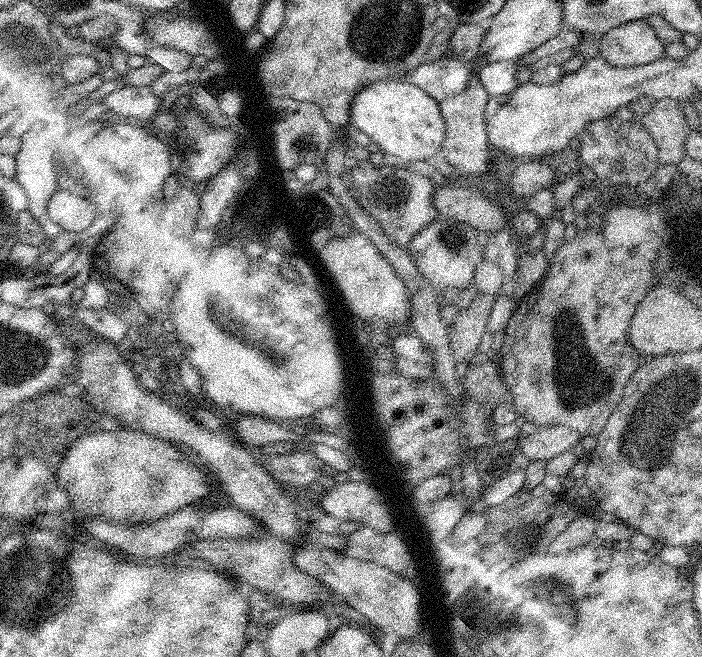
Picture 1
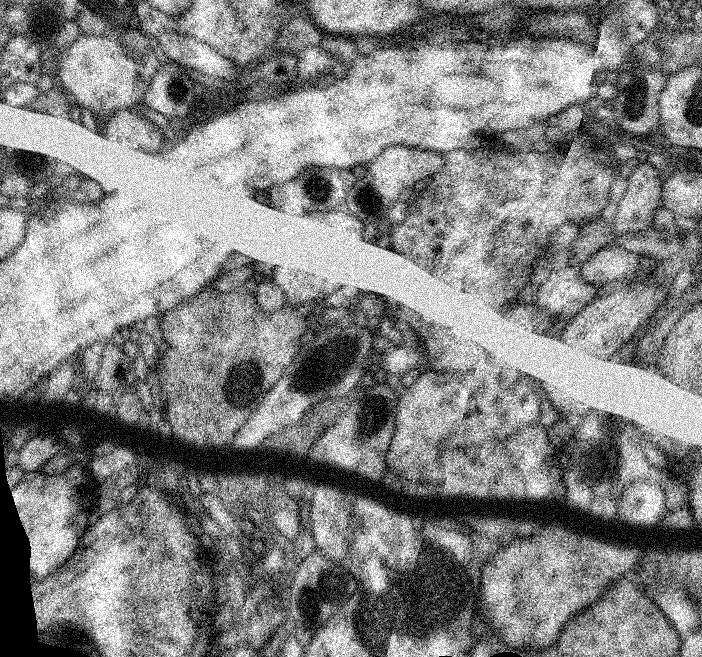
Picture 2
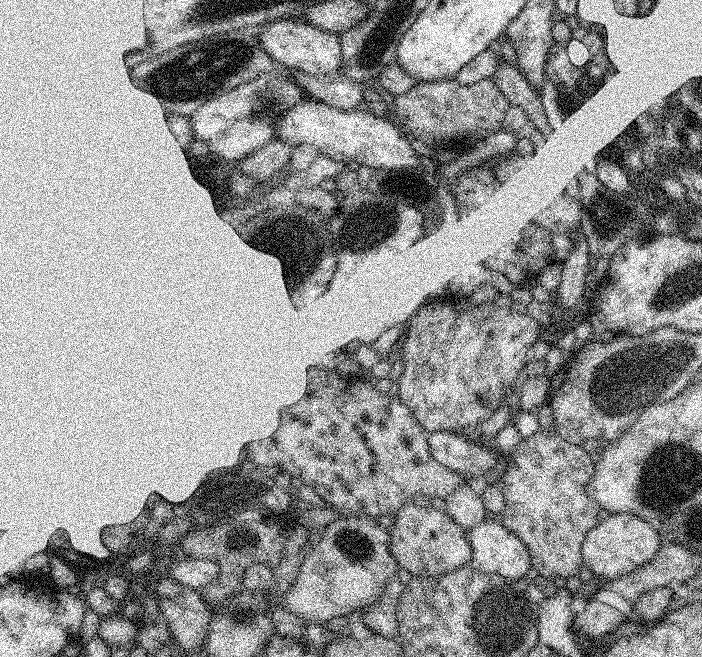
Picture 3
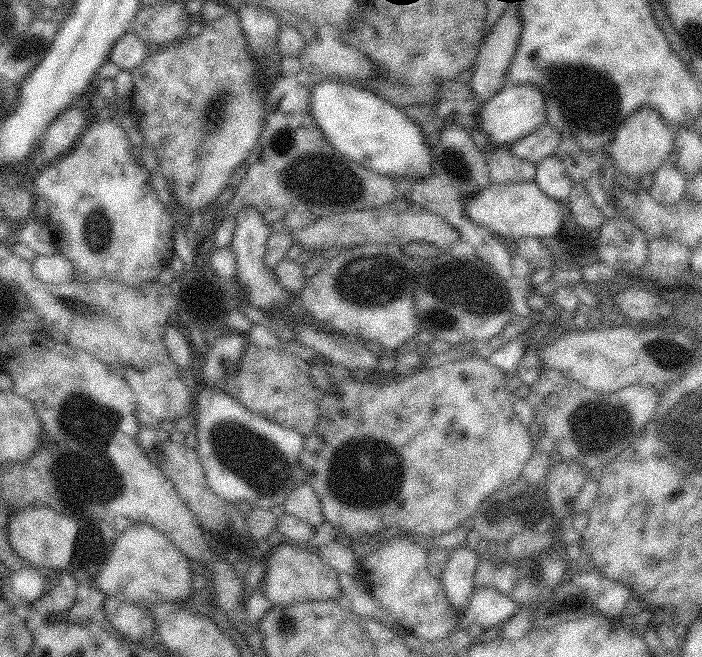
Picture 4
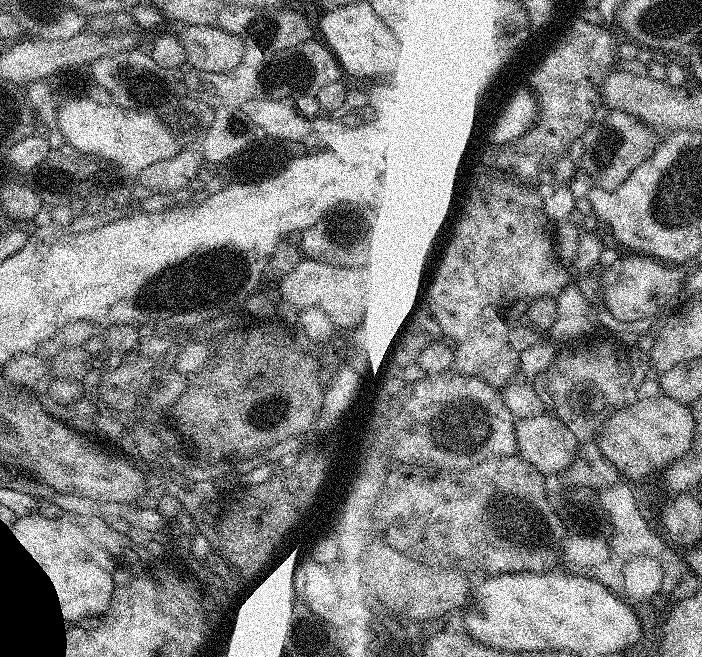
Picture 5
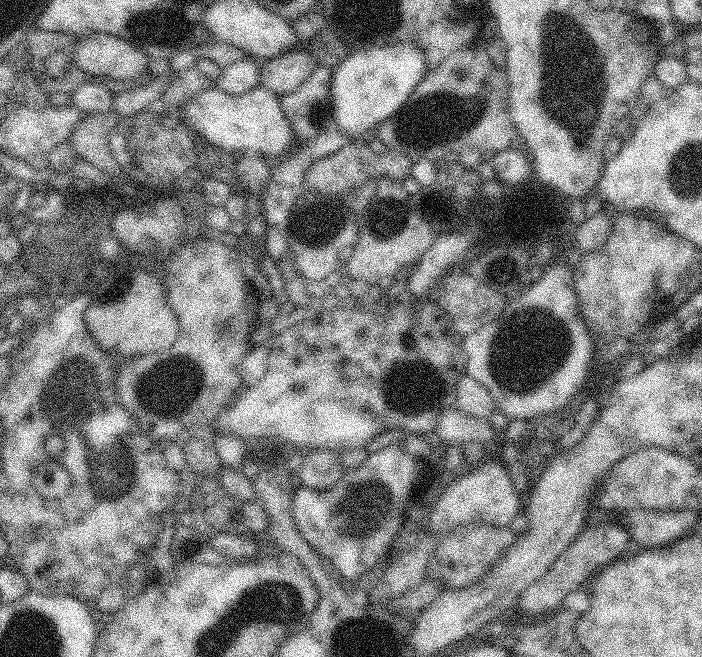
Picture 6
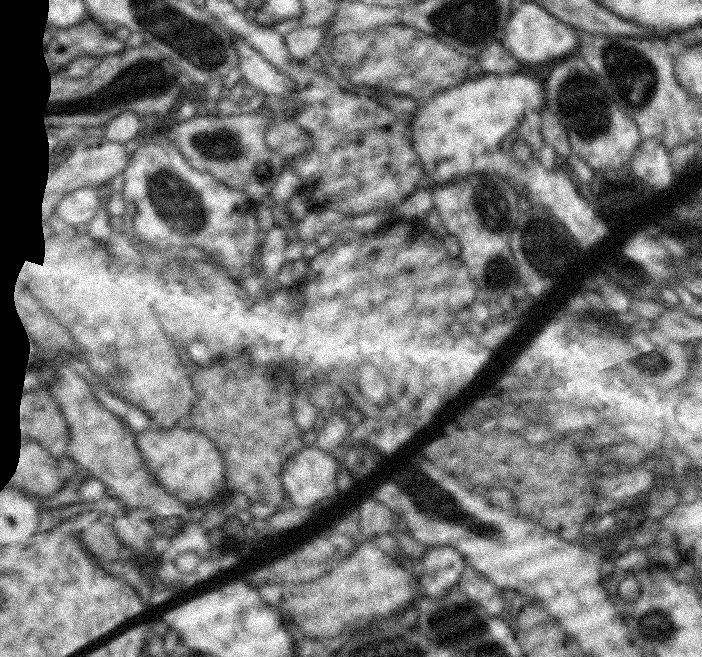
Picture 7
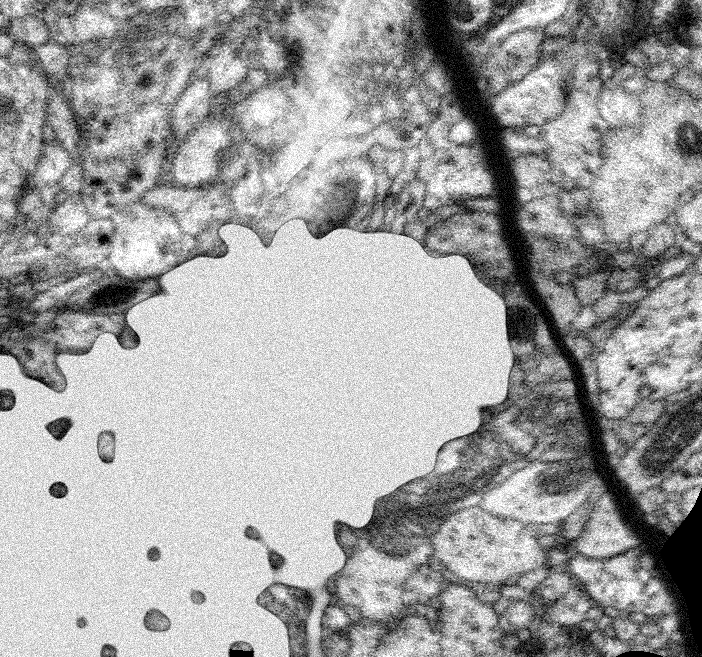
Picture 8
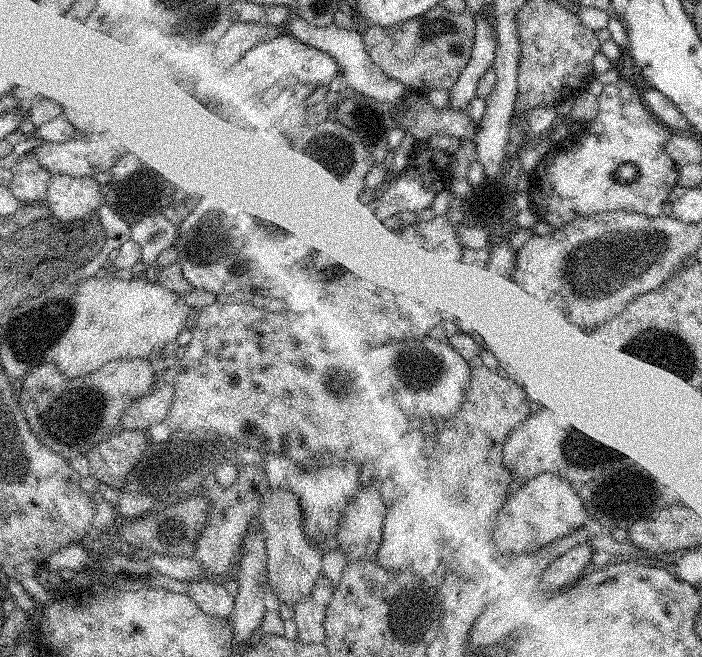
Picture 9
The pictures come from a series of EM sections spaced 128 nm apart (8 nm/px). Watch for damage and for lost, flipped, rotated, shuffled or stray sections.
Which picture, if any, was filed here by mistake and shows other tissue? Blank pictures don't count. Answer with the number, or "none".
8

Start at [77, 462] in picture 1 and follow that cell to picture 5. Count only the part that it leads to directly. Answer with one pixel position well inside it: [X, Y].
[649, 433]

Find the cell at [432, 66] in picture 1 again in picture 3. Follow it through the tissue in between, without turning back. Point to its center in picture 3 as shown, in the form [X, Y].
[236, 125]

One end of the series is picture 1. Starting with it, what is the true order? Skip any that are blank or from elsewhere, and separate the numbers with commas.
1, 6, 4, 9, 3, 7, 5, 2

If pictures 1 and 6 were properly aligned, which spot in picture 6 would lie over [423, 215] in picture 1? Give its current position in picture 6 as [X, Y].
[340, 206]

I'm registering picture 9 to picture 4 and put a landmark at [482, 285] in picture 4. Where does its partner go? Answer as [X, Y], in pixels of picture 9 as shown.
[210, 235]

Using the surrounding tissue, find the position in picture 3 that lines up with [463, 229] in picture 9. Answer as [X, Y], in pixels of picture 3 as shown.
[529, 325]

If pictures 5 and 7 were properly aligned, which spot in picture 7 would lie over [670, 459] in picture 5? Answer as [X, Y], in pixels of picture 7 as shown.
[145, 474]

